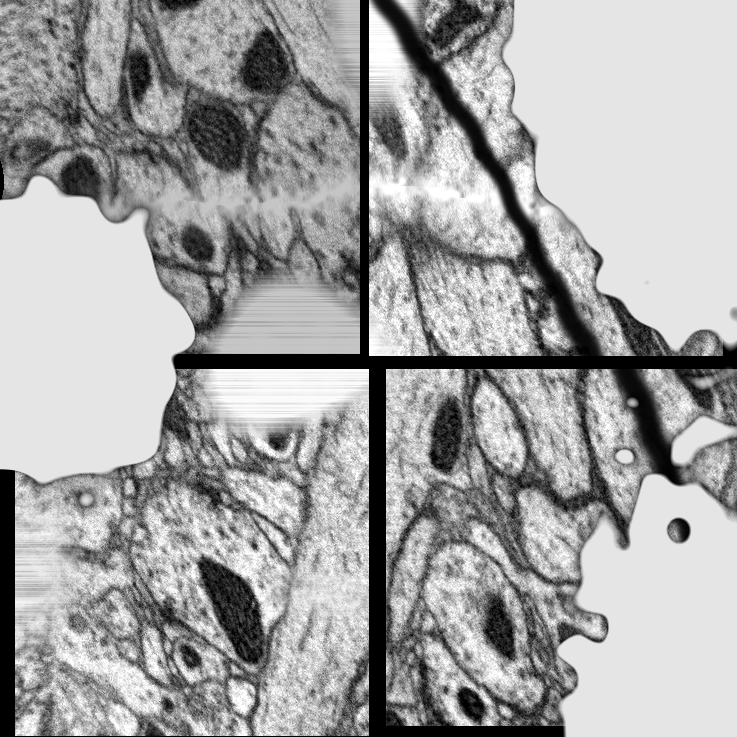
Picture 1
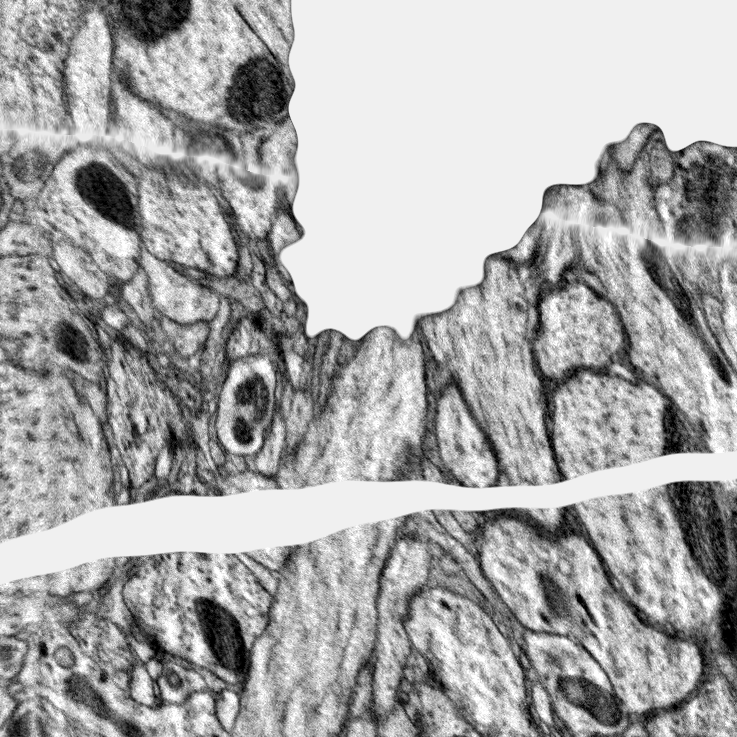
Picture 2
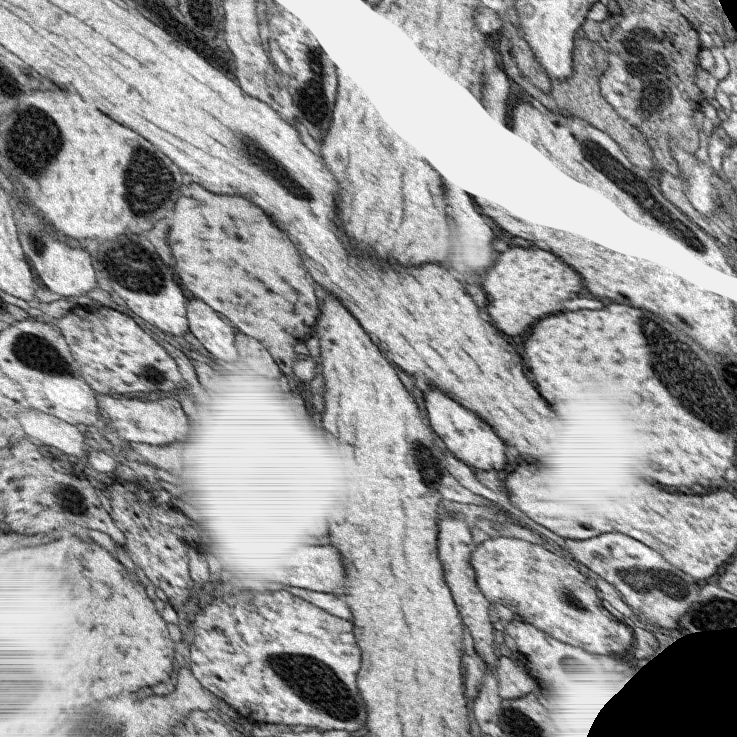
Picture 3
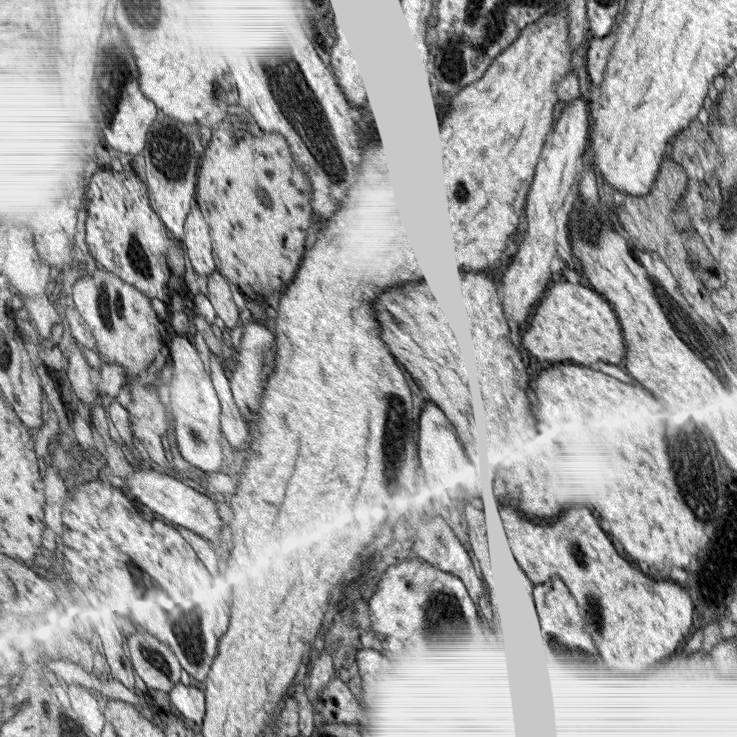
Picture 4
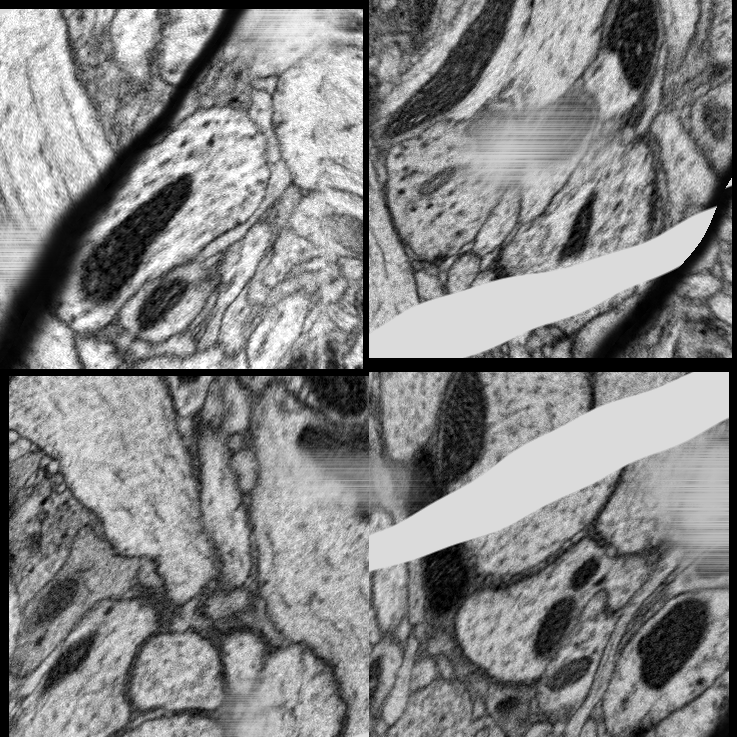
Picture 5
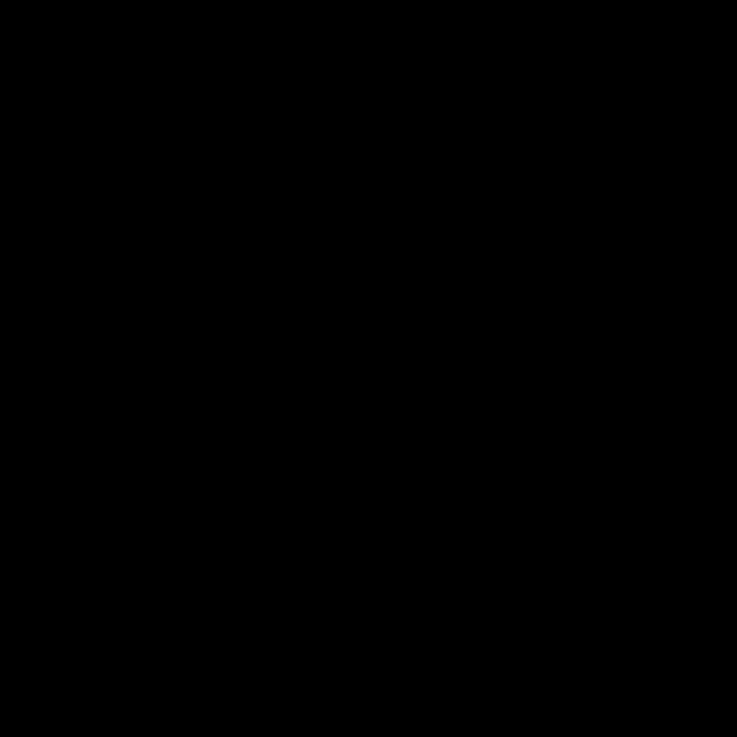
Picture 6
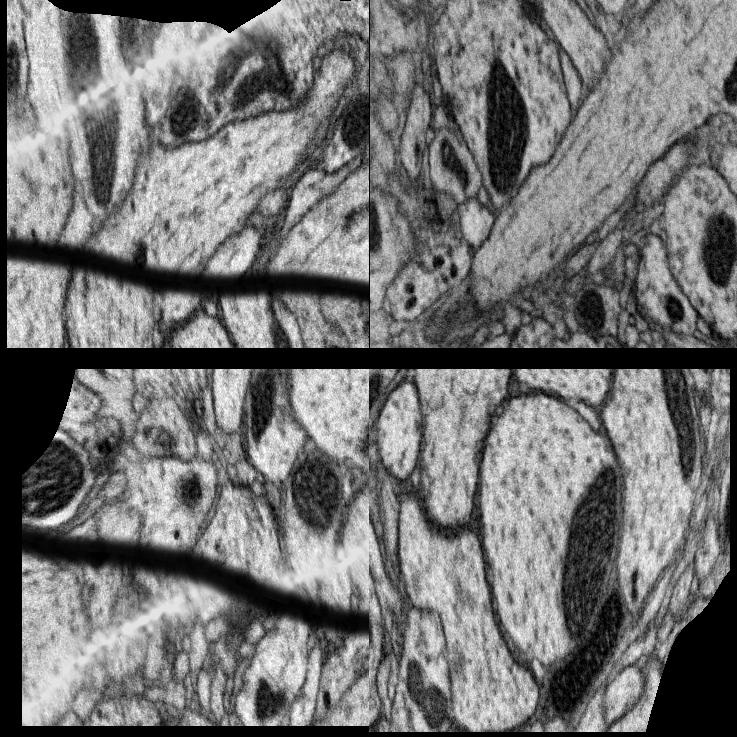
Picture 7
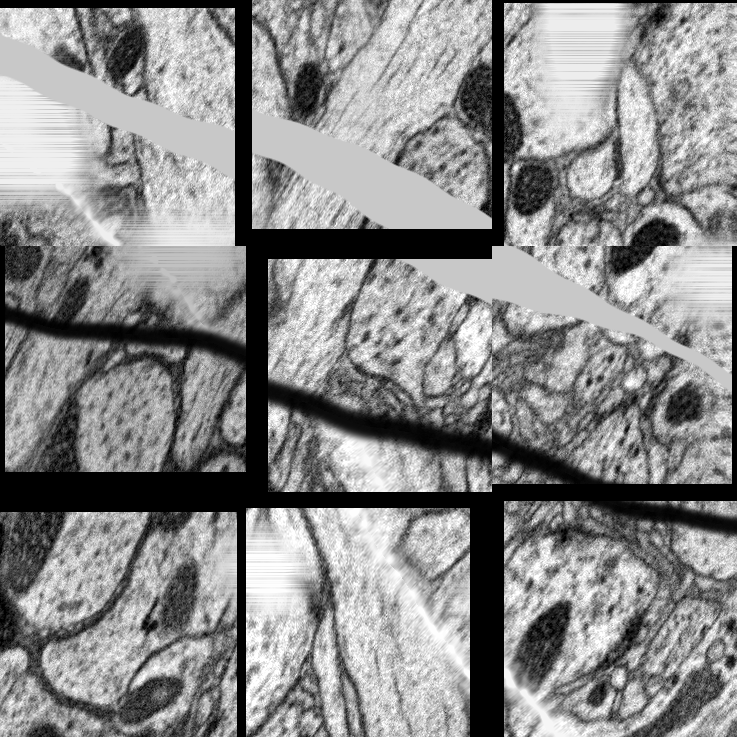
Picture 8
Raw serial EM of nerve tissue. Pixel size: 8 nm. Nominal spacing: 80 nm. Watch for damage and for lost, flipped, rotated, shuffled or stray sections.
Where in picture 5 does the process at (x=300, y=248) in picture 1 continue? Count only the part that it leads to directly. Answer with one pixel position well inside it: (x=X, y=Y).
(x=466, y=266)

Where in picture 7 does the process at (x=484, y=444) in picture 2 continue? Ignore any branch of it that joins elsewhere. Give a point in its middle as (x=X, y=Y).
(x=398, y=438)

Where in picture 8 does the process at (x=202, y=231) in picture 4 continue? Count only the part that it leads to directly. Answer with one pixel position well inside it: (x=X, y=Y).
(x=472, y=341)

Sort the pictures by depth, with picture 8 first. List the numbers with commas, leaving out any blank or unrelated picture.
8, 2, 3, 1, 7, 4, 5

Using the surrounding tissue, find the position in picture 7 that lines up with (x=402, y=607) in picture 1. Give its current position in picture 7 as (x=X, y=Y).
(x=646, y=208)

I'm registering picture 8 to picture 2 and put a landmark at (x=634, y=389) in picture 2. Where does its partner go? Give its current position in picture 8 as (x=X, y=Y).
(x=109, y=376)

